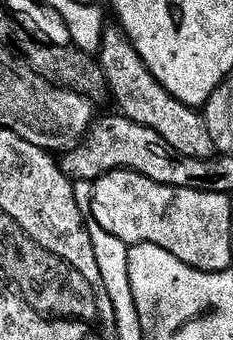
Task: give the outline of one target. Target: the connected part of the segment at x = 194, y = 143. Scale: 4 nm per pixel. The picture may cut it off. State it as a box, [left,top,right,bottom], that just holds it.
[100,32,216,159]

